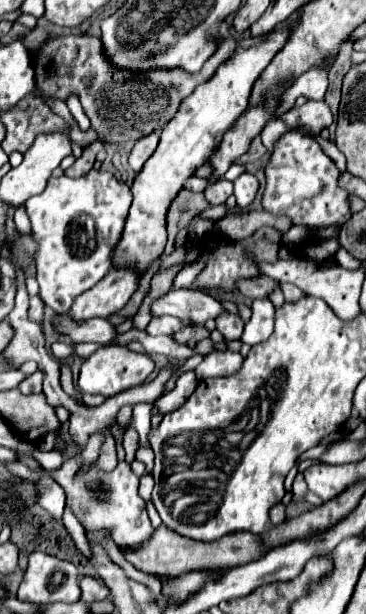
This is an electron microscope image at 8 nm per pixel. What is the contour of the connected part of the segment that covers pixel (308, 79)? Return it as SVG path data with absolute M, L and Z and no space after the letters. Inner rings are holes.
M330 62L324 64L324 66L314 66L310 68L308 72L304 72L294 84L292 88L284 94L284 100L282 100L282 106L278 108L276 116L284 114L290 106L294 106L294 100L302 94L306 94L308 98L312 100L322 100L324 94L326 94L326 88L328 88L328 72L330 72Z

